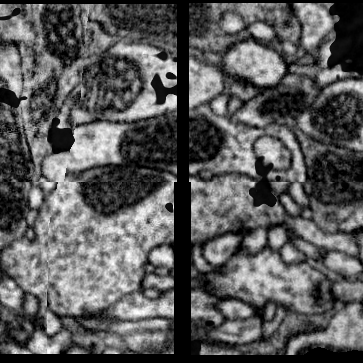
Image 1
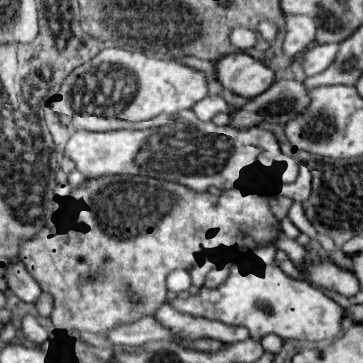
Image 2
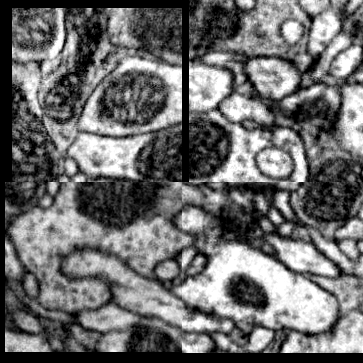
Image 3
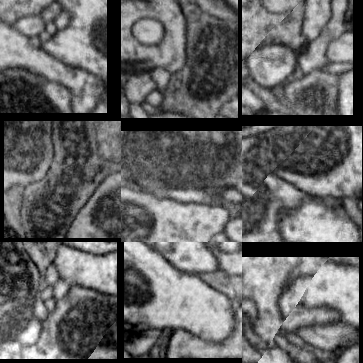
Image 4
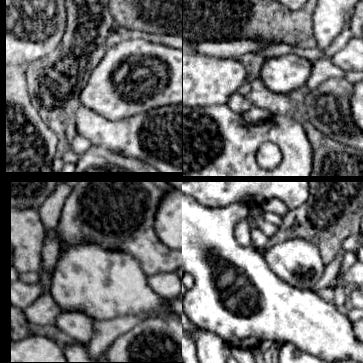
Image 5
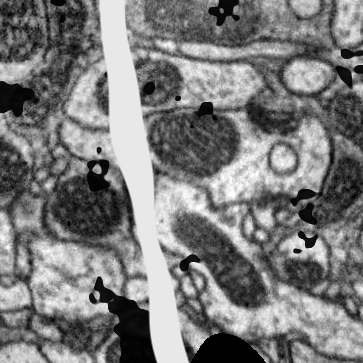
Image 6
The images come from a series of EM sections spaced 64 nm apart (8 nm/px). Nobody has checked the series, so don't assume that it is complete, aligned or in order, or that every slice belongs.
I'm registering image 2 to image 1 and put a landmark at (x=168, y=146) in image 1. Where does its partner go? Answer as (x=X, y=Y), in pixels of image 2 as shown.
(x=184, y=156)

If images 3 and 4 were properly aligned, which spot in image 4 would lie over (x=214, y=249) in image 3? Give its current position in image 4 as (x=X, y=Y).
(x=85, y=2)

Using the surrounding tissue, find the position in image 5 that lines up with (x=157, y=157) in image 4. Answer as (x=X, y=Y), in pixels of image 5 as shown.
(x=170, y=9)

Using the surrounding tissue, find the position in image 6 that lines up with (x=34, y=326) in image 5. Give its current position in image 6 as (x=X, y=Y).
(x=17, y=329)

